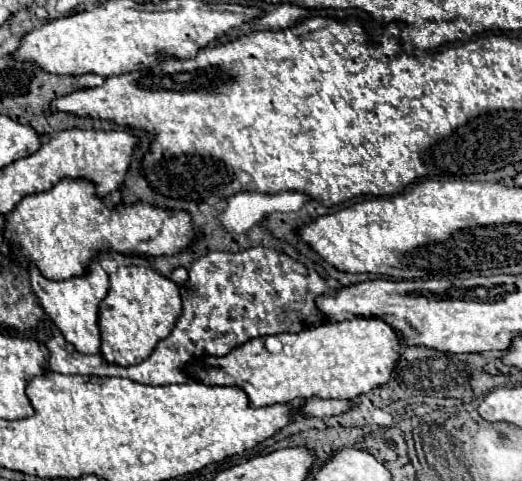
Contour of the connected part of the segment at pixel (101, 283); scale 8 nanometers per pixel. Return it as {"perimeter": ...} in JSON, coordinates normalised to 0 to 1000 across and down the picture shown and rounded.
{"perimeter":[[[186,541],[174,545],[170,565],[163,574],[132,578],[121,586],[102,586],[90,582],[75,570],[67,553],[56,553],[56,582],[63,595],[63,607],[82,636],[86,653],[113,678],[117,694],[125,699],[128,711],[144,719],[148,732],[155,736],[190,736],[193,732],[193,690],[190,690],[190,632],[205,615],[209,603],[209,574],[193,557]]]}

